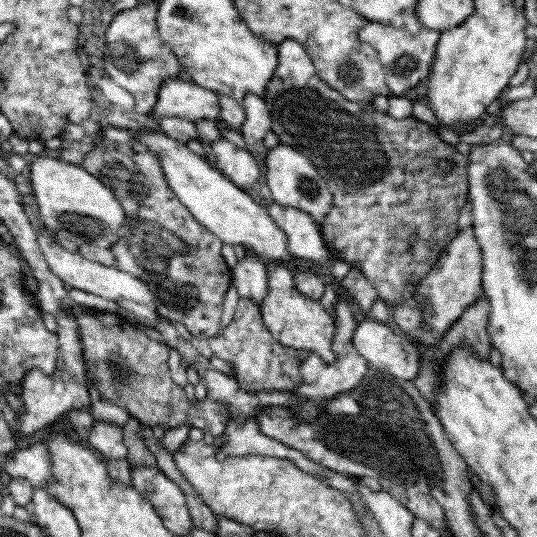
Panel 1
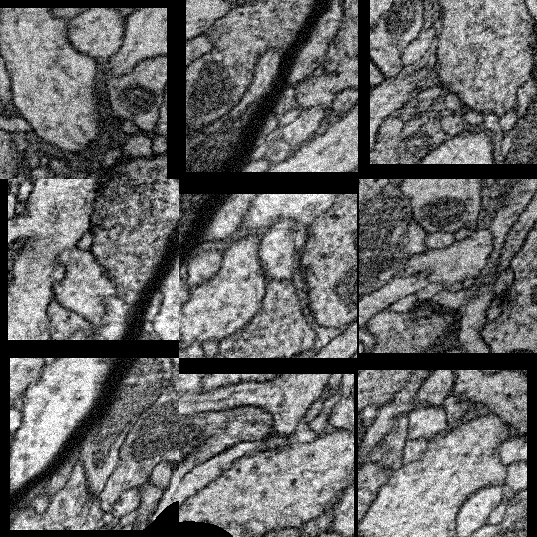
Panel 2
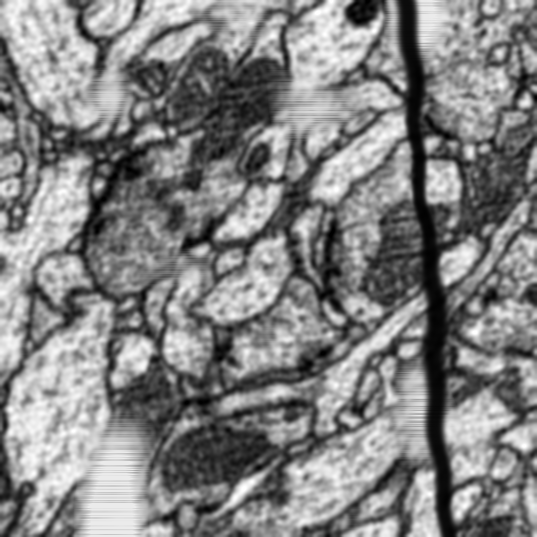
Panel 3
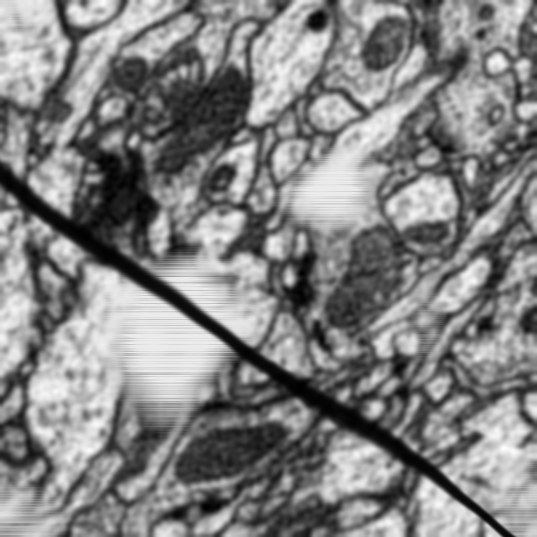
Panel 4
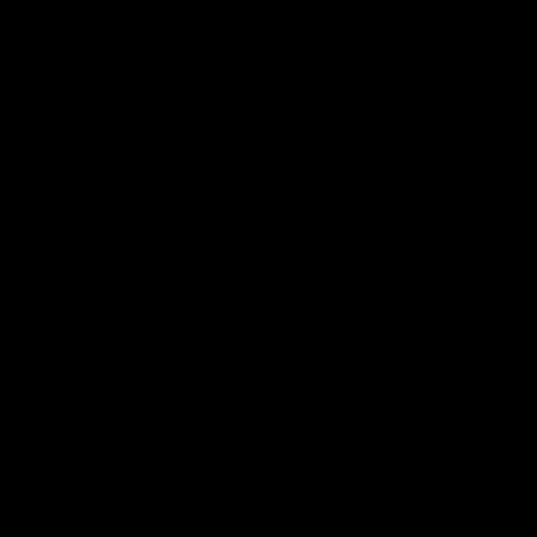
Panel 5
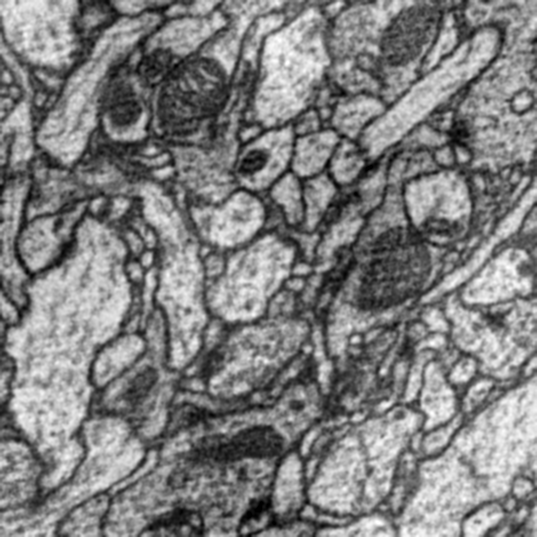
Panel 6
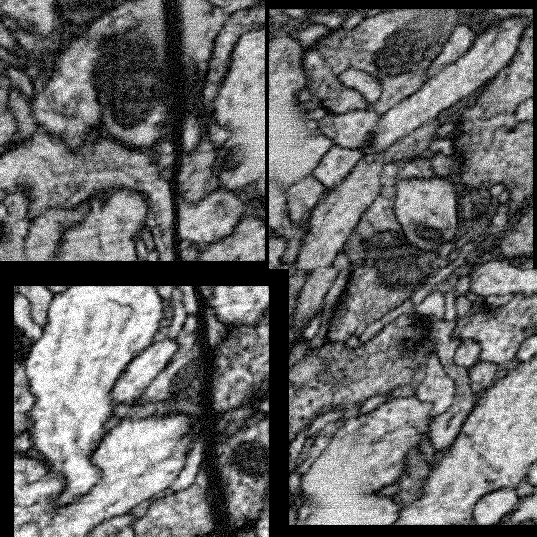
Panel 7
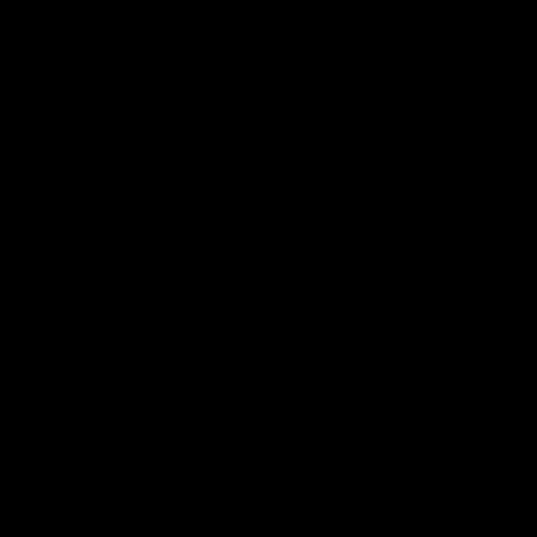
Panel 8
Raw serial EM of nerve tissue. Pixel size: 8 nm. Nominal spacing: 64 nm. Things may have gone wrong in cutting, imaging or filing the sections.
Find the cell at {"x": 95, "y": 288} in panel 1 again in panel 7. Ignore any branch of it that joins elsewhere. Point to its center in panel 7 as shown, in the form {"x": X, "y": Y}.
{"x": 519, "y": 269}

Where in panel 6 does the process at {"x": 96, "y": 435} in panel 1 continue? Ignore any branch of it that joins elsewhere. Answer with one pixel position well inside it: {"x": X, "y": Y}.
{"x": 438, "y": 401}

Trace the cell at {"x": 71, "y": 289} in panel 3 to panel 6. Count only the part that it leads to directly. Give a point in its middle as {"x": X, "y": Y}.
{"x": 43, "y": 243}

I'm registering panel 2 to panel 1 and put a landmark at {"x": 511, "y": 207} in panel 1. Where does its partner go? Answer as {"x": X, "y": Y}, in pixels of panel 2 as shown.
{"x": 40, "y": 240}

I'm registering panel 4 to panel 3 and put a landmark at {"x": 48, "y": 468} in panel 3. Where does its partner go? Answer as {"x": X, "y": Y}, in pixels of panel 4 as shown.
{"x": 65, "y": 443}

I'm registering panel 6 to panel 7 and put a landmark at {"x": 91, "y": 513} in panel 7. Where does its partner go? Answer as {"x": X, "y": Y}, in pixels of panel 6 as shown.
{"x": 75, "y": 493}

